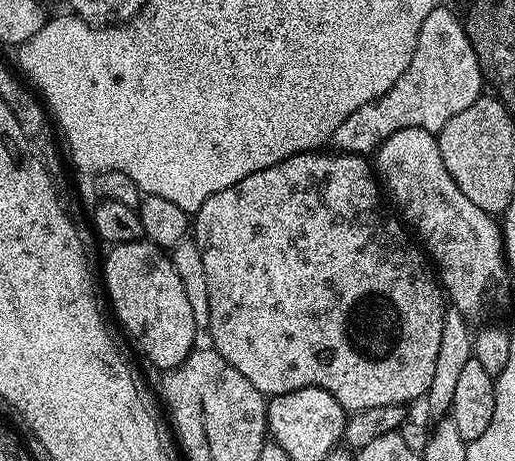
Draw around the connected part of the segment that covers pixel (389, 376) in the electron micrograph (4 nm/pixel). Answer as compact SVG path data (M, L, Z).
M325 152L296 153L271 167L263 167L263 171L255 171L255 175L247 175L247 179L239 179L239 183L229 185L227 191L211 195L207 203L199 207L191 221L191 233L202 255L207 291L210 292L207 334L213 340L210 341L212 348L223 355L223 359L227 359L227 363L231 363L231 367L235 367L235 371L239 371L239 375L251 383L251 387L269 397L315 387L333 394L334 399L347 411L388 405L408 406L409 401L421 401L426 396L434 378L435 359L438 358L447 310L443 289L438 278L432 272L428 273L431 265L418 242L412 236L409 238L405 234L406 226L396 216L393 218L385 213L381 206L382 190L374 166L364 156L355 153Z

